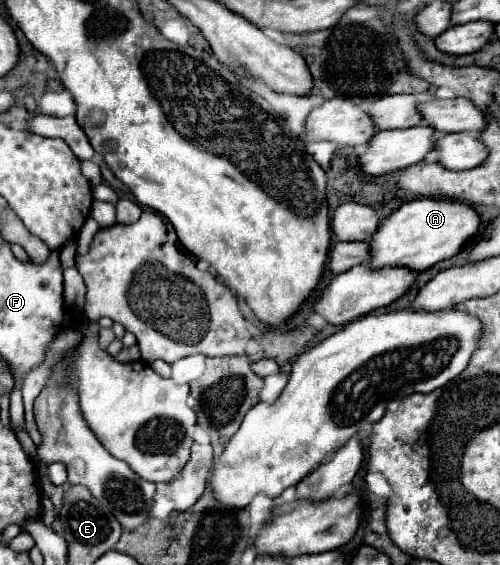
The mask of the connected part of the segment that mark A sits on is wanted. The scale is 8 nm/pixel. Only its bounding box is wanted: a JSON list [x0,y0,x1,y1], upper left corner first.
[369,199,481,271]

